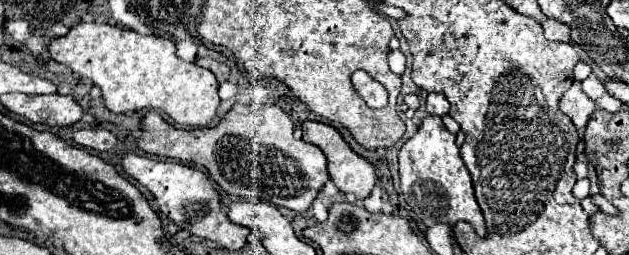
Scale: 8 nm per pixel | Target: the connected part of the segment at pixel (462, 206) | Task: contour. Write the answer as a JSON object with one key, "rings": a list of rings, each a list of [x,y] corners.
{"rings":[[[427,116],[413,138],[409,138],[399,152],[399,176],[401,192],[405,202],[415,212],[417,220],[425,226],[435,226],[439,222],[455,226],[455,222],[469,222],[479,236],[485,234],[485,220],[475,202],[475,190],[471,174],[461,160],[455,136],[447,132],[439,116]]]}

